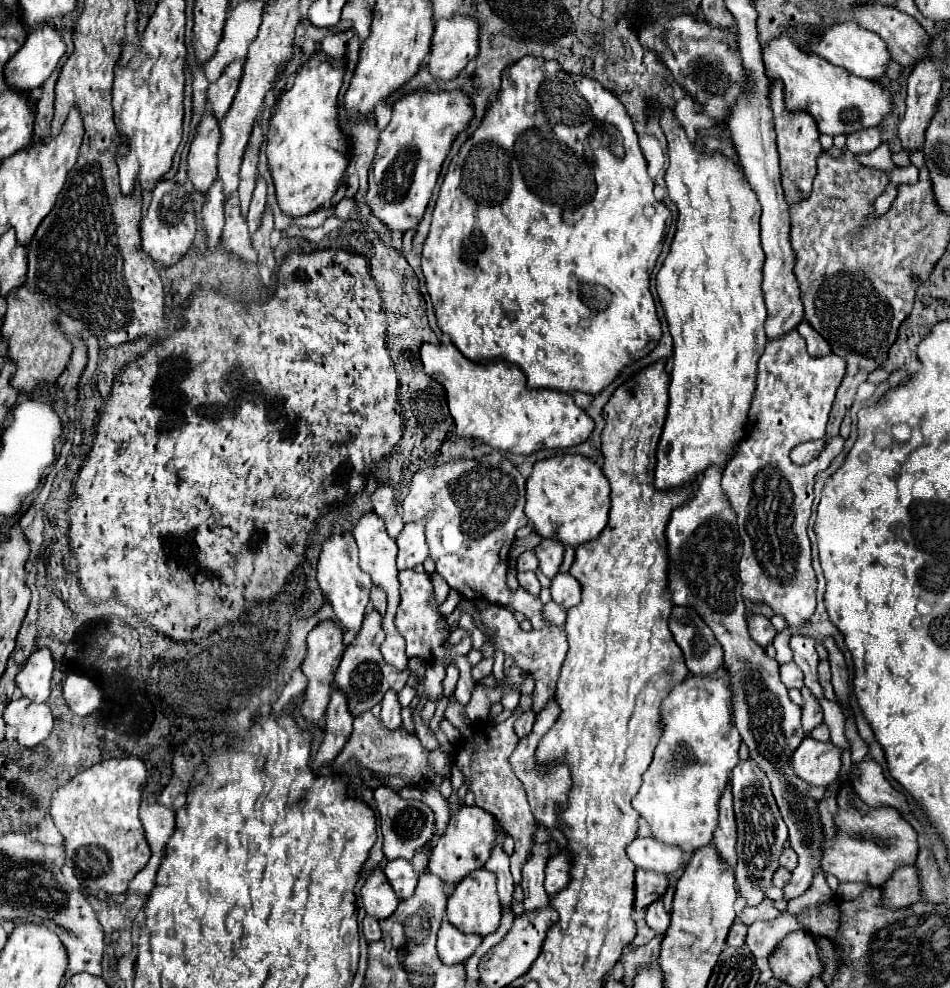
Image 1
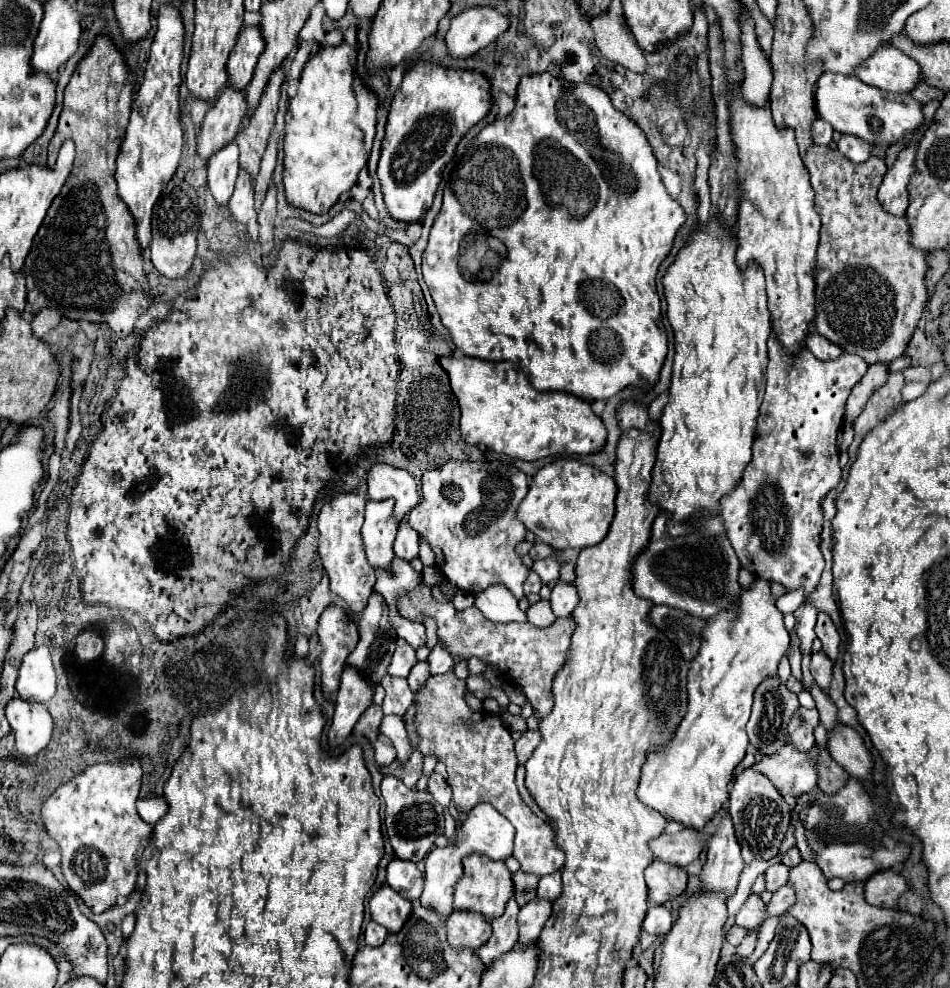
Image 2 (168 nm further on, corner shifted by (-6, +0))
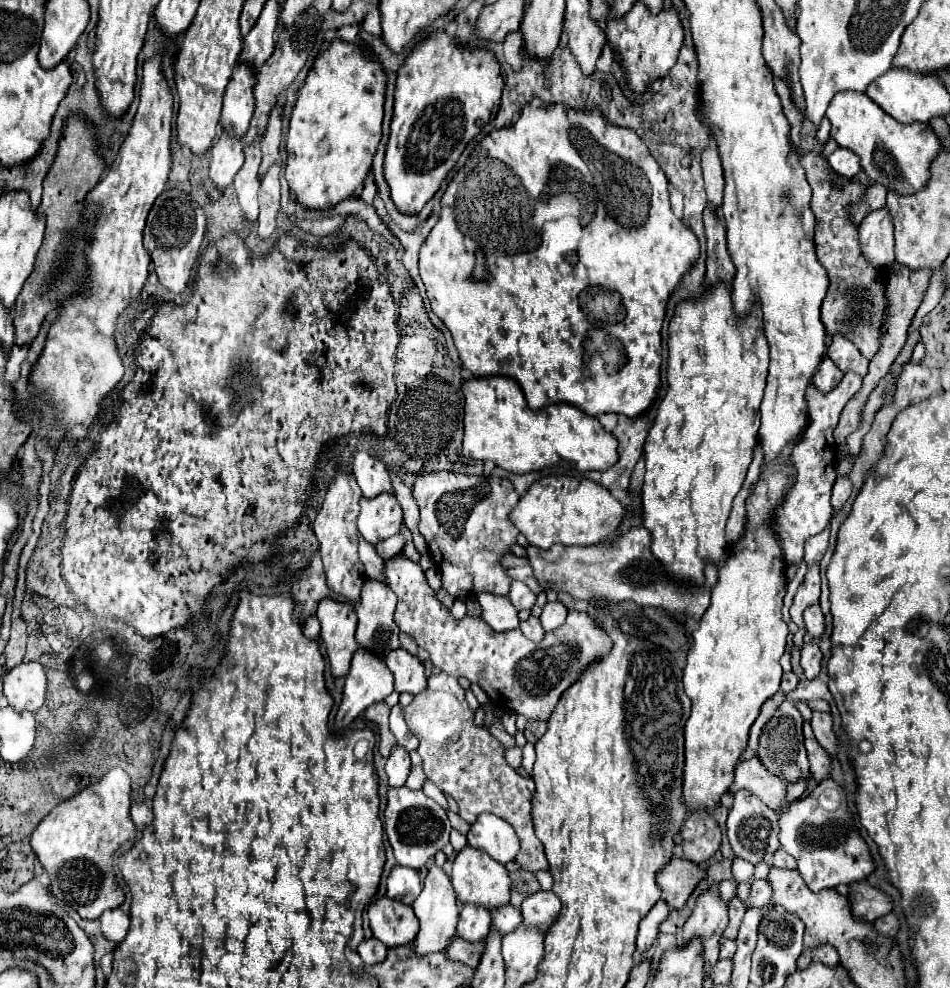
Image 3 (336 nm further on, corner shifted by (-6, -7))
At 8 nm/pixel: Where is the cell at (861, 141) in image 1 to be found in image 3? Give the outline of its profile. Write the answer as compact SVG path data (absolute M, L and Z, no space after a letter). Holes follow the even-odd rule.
M837 148L829 158L827 158L829 166L833 168L833 172L841 178L853 178L859 172L859 164L857 164L857 156L851 150L845 148Z

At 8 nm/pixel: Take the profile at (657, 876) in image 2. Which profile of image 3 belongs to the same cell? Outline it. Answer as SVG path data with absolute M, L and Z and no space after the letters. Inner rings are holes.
M673 856L671 862L659 872L657 884L663 890L663 900L671 908L683 908L687 898L693 894L693 890L705 876L707 872L703 866Z

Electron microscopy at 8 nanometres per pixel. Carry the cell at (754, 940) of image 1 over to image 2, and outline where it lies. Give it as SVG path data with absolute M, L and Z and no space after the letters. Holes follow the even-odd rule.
M751 929L751 931L747 933L747 937L743 939L743 943L737 947L737 955L739 955L741 959L747 959L747 957L755 951L755 947L757 947L757 935L759 935L759 931Z

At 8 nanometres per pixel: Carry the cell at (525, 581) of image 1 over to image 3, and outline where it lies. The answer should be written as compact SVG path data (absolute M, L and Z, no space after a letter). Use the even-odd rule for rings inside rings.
M517 580L511 584L507 598L511 600L511 604L515 606L517 612L519 610L531 610L535 604L535 594L523 582L517 582Z

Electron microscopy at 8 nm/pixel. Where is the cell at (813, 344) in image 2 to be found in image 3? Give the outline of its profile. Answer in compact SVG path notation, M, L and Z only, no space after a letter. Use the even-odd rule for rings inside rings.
M823 358L823 362L819 364L819 372L813 376L813 386L821 392L829 392L841 382L841 378L843 378L841 370L837 370L837 366L829 362L829 358Z

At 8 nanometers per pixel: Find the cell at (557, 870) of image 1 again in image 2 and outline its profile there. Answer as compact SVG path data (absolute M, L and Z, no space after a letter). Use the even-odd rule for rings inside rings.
M555 871L553 875L545 875L539 879L537 895L549 901L555 901L561 895L561 873Z

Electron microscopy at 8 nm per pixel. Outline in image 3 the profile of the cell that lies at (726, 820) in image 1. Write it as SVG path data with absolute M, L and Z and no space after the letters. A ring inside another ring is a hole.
M707 890L697 898L695 910L683 926L683 942L699 938L703 942L703 960L707 966L713 966L719 960L717 946L721 934L727 926L727 904L719 898L717 890Z

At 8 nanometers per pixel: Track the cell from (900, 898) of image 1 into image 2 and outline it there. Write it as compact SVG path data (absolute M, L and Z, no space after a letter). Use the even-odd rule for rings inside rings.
M881 871L865 883L865 899L875 907L895 909L899 897L905 893L907 881L895 871Z

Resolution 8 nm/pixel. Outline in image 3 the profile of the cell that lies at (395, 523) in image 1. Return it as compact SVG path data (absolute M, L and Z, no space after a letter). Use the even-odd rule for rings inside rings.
M367 452L353 454L353 476L365 498L373 498L381 492L393 494L393 486L391 486L385 464L381 460L369 456Z

